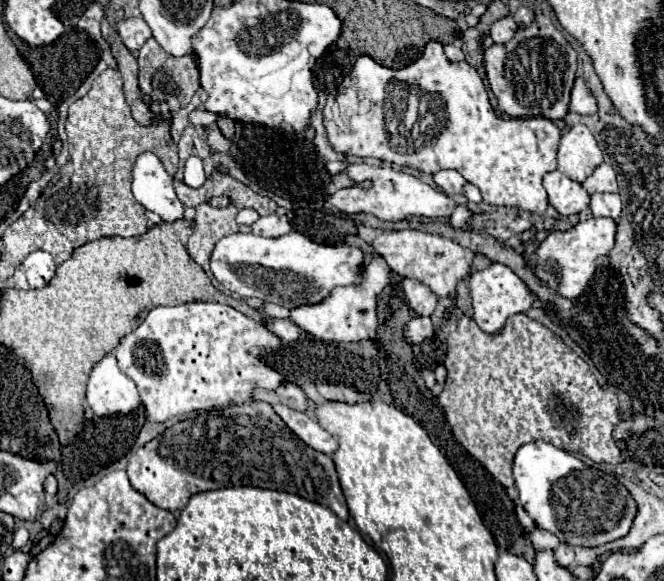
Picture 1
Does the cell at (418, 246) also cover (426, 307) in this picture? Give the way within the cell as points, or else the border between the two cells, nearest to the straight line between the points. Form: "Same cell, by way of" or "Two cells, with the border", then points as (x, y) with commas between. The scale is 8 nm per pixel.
Two cells, with the border (401, 279), (415, 278), (417, 281), (423, 282), (425, 285), (429, 286), (429, 289), (432, 289), (432, 292), (436, 294), (438, 298)

